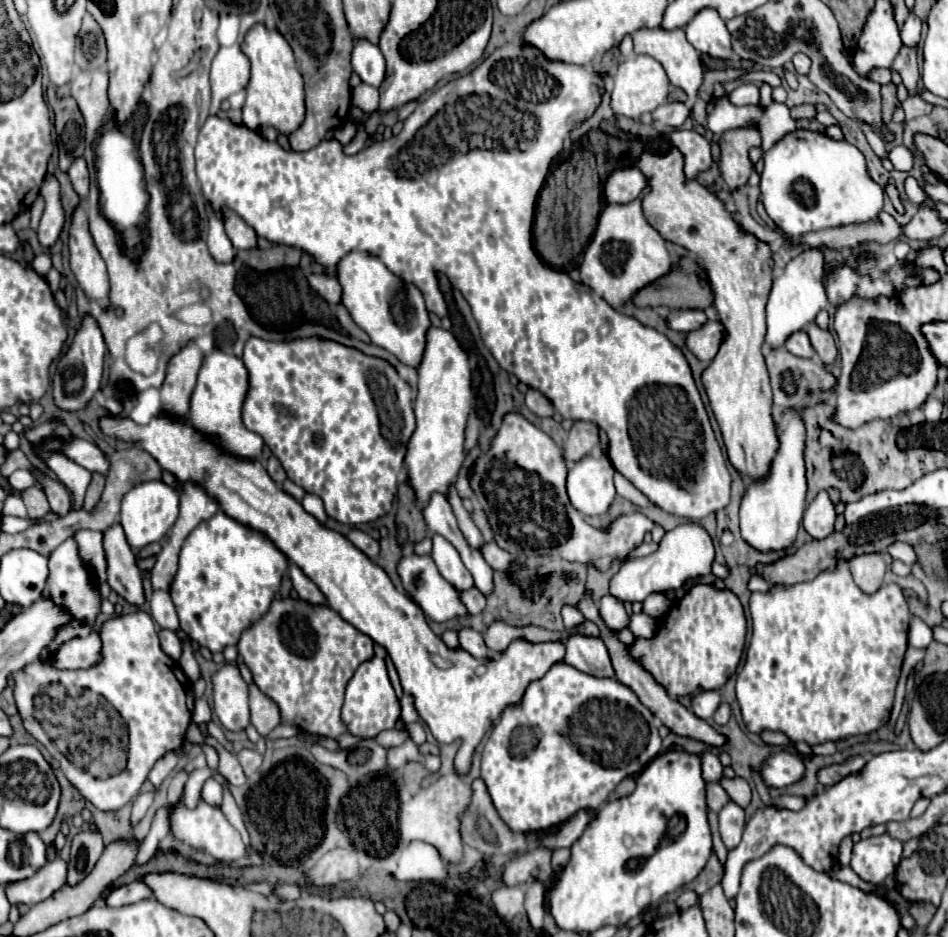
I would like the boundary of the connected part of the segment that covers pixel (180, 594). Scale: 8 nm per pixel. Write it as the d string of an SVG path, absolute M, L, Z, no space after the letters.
M218 511L210 519L204 519L184 541L180 553L178 573L172 581L170 595L178 611L180 629L184 629L190 641L198 641L202 647L208 647L212 653L222 651L226 645L236 645L242 631L248 629L256 619L260 619L274 599L282 575L288 569L288 559L280 553L272 541L268 541L262 533L240 525L230 519L226 513Z

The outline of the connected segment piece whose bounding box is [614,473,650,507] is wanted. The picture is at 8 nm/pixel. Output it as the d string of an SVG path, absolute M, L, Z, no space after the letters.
M614 473L614 485L616 485L616 491L618 491L618 495L622 495L622 497L626 497L626 499L630 499L632 503L636 503L636 505L640 505L640 507L646 507L646 505L650 505L650 501L622 475L622 473Z

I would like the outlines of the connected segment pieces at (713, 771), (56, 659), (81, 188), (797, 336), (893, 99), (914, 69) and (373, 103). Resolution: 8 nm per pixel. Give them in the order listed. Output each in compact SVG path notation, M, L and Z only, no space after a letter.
M704 751L700 753L700 763L702 763L702 777L704 781L710 783L720 783L722 779L722 763L718 759L718 755L714 755L712 751Z
M96 631L88 633L88 637L74 637L66 641L52 653L52 657L42 657L44 665L52 665L56 669L84 669L100 661L100 637Z
M78 157L72 167L68 169L68 175L70 175L70 181L76 189L76 193L80 197L86 197L88 195L88 185L90 185L90 177L88 177L88 167L86 167L86 161L84 157Z
M804 331L800 333L792 333L792 337L788 337L788 341L784 343L784 349L790 351L796 357L810 357L812 355L812 345L808 341L808 335Z
M888 83L888 85L882 85L882 123L888 125L892 121L892 113L896 107L900 107L902 103L898 101L898 95L896 95L896 85L894 83Z
M902 47L896 55L892 69L900 73L902 83L908 87L908 93L912 95L916 91L916 83L920 79L918 73L918 47Z
M360 83L354 91L354 105L358 105L364 113L374 113L380 107L380 93L376 87Z

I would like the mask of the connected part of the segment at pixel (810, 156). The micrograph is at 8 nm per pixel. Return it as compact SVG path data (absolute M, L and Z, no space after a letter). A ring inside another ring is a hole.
M806 129L784 135L764 153L760 177L764 209L786 235L804 235L844 223L870 221L882 211L884 203L884 189L870 179L864 155L854 145Z

